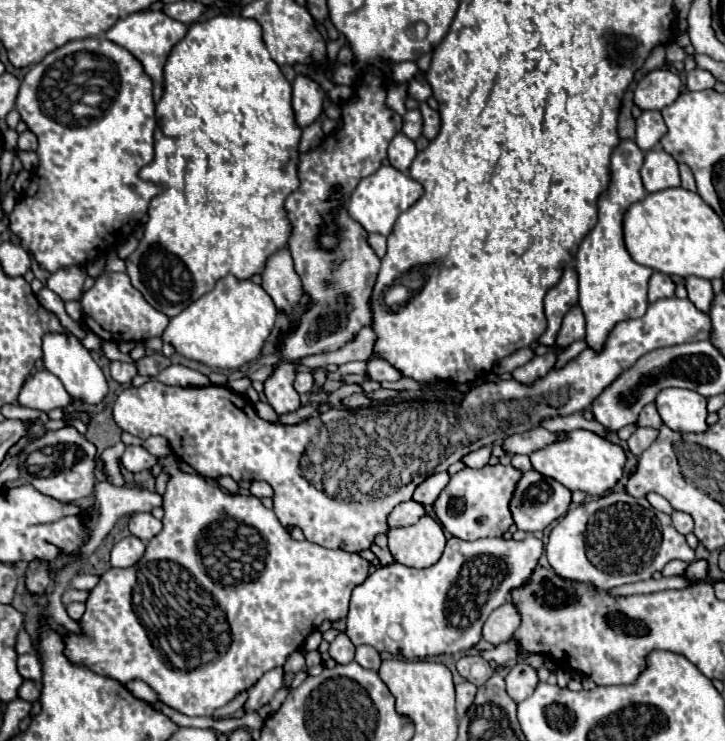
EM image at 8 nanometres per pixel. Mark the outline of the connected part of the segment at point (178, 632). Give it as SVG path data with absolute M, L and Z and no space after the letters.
M171 455L165 459L159 459L159 463L163 463L165 471L171 475L171 479L167 483L167 491L163 493L163 509L165 509L165 517L161 519L163 531L147 543L147 551L139 559L139 563L135 563L133 567L127 567L127 569L109 569L107 573L101 575L99 585L91 591L91 595L87 599L87 611L81 619L81 627L85 631L83 637L77 637L77 635L65 631L63 627L59 627L59 633L65 633L65 645L67 645L65 653L71 661L87 665L95 673L113 677L123 685L131 679L141 679L147 685L151 685L151 689L157 691L157 695L161 697L163 703L177 709L179 713L189 715L189 717L211 717L215 709L229 703L237 693L251 689L251 685L255 685L255 681L259 681L259 677L263 673L267 673L273 667L283 665L293 651L303 647L305 637L315 629L315 623L319 627L325 619L329 619L329 621L343 619L349 611L351 591L357 585L361 585L369 575L369 561L357 553L347 553L341 549L333 551L333 549L325 549L321 545L309 543L309 541L293 541L291 535L287 533L287 529L281 527L273 509L267 509L257 497L223 493L217 485L215 487L209 485L203 477L187 475L187 473L179 471L177 461Z

